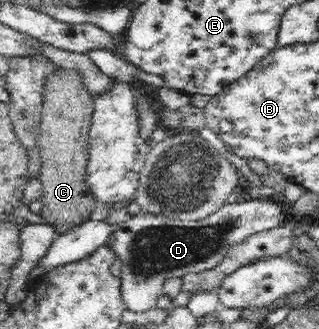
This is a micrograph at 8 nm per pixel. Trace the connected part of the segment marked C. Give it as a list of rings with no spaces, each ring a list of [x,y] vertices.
[[[57,62],[42,81],[43,106],[41,107],[41,123],[37,131],[38,155],[41,157],[39,176],[43,185],[43,194],[40,198],[43,203],[41,216],[46,222],[55,225],[59,233],[66,233],[72,227],[91,219],[91,213],[96,209],[95,201],[89,195],[84,185],[84,169],[88,161],[88,136],[91,129],[95,110],[95,98],[90,95],[82,70],[78,65],[63,65]]]

